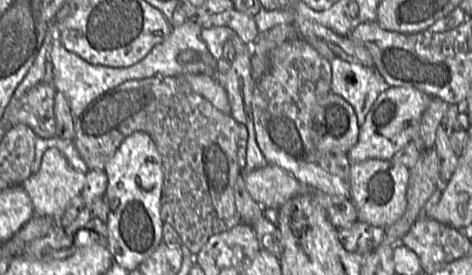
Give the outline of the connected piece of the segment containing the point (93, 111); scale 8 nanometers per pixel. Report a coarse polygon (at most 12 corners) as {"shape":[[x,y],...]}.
{"shape":[[183,76],[125,81],[75,117],[103,170],[148,133],[161,219],[197,254],[244,223],[240,125]]}

